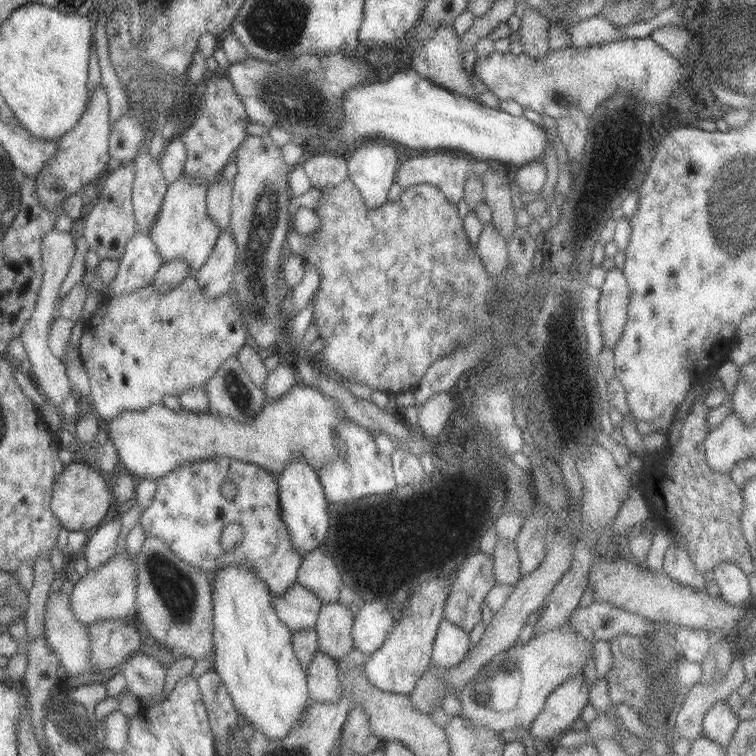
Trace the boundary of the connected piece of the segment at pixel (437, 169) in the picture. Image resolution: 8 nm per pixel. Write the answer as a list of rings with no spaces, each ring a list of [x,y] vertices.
[[[449,152],[444,154],[433,154],[433,156],[427,156],[424,153],[413,156],[405,160],[396,170],[394,182],[396,182],[400,188],[408,184],[430,184],[438,188],[445,199],[450,201],[451,204],[457,204],[459,200],[462,200],[463,194],[463,182],[469,174],[481,175],[491,165],[488,161],[472,160],[467,157],[455,157],[451,156]]]

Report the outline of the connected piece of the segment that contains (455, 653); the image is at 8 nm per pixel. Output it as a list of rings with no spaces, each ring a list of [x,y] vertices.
[[[441,619],[433,639],[430,664],[447,670],[447,668],[457,665],[465,657],[467,648],[469,648],[468,632],[451,624],[451,621]]]

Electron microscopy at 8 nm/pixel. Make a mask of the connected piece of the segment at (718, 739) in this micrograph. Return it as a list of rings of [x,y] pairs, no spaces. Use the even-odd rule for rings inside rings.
[[[715,701],[703,716],[701,735],[725,749],[732,741],[738,722],[736,714],[725,701]]]

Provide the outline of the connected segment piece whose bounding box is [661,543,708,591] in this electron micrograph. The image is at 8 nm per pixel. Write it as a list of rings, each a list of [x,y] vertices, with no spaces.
[[[672,543],[665,551],[661,573],[677,584],[697,589],[697,591],[705,591],[705,580],[708,576],[697,572],[687,551],[676,544]]]

